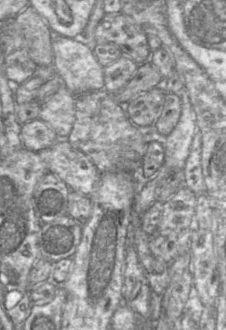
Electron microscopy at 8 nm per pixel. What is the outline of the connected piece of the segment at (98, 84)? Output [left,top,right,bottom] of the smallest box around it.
[52,31,104,96]

